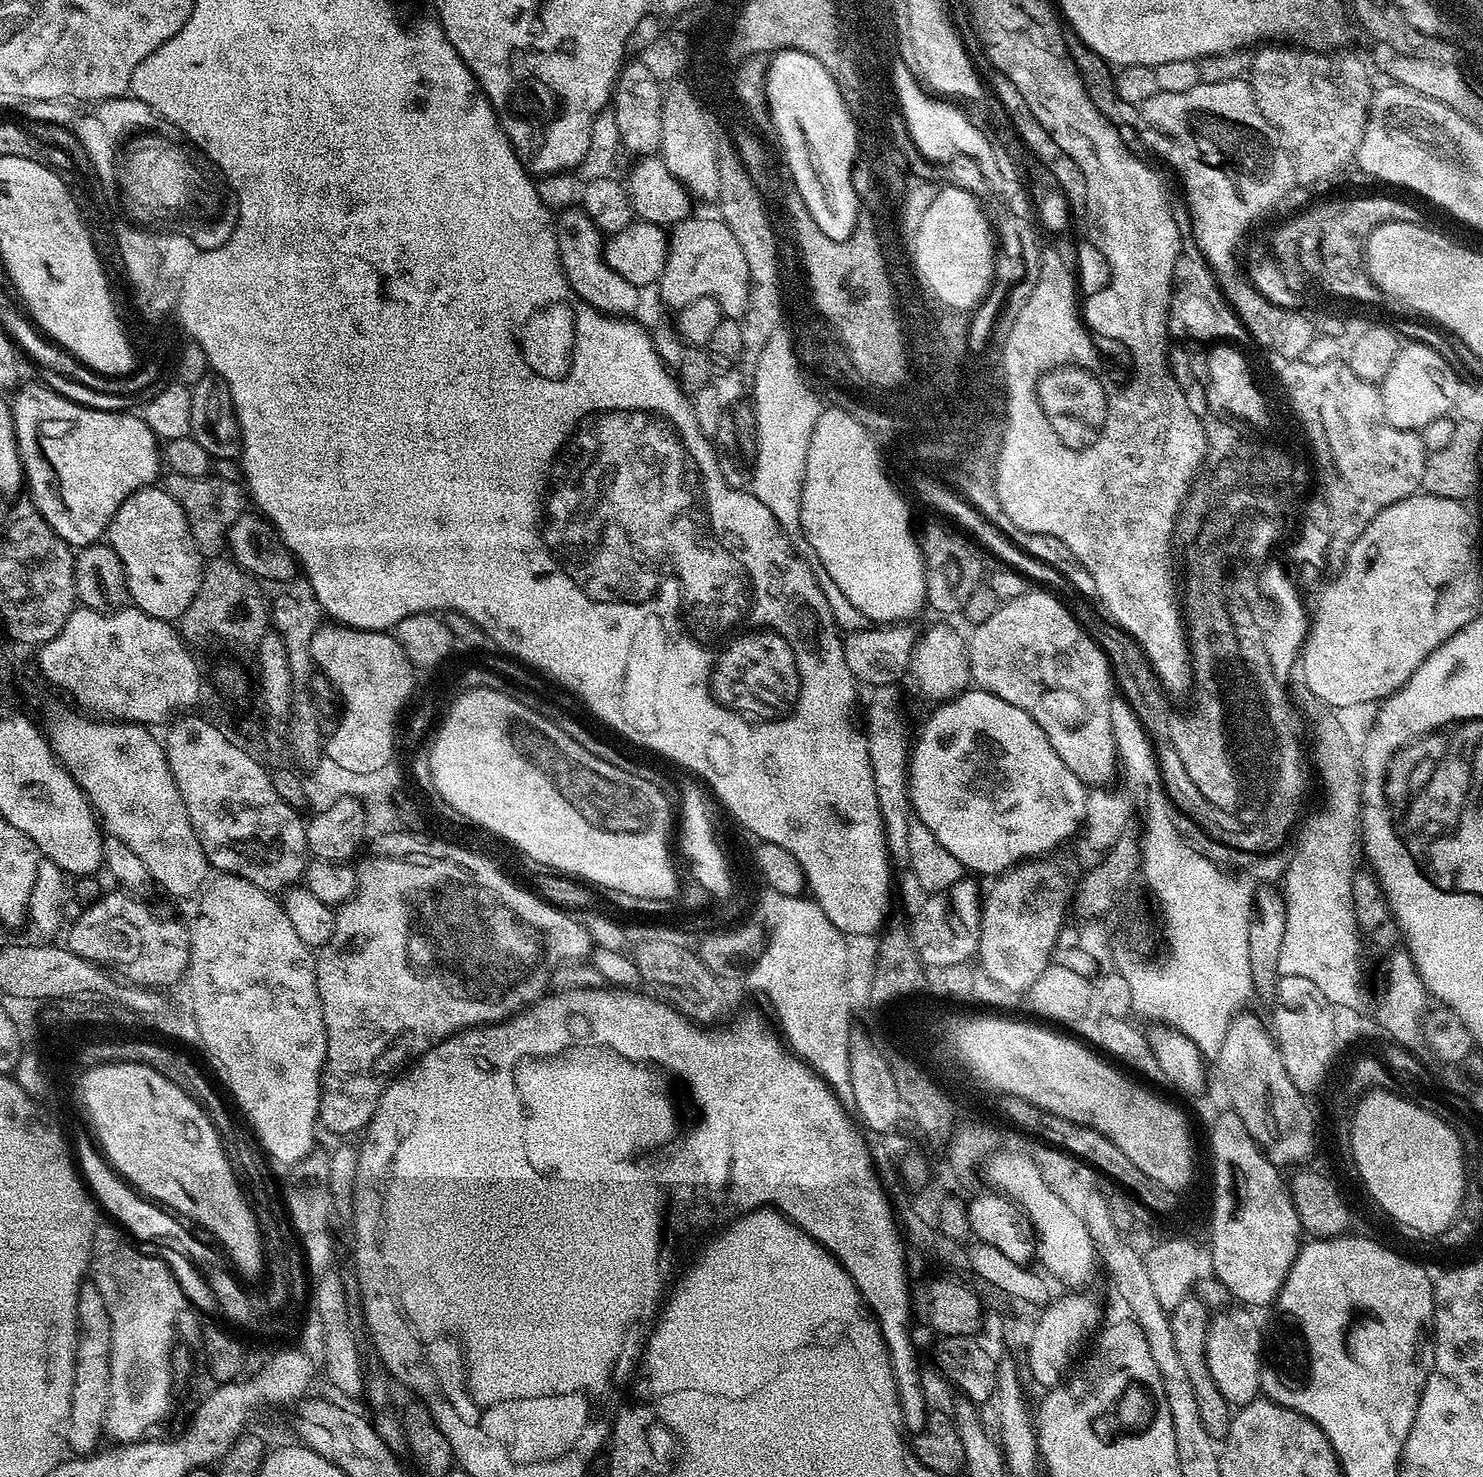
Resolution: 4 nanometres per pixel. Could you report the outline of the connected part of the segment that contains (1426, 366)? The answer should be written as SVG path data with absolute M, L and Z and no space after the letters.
M1413 342L1405 343L1398 350L1390 370L1386 370L1383 380L1378 384L1382 410L1386 412L1386 422L1390 422L1390 426L1398 426L1398 430L1415 432L1453 411L1451 408L1456 404L1456 395L1461 395L1462 384L1461 381L1456 381L1456 376L1452 373L1453 365L1448 365L1439 354L1435 347Z

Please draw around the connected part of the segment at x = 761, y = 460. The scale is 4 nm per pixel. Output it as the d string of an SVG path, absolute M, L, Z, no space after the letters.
M777 335L771 342L766 342L762 354L758 354L756 364L760 370L756 392L759 397L760 435L754 443L756 465L752 471L750 491L756 495L758 502L762 502L762 506L766 506L766 510L770 510L770 514L774 514L778 526L787 534L795 555L812 567L818 586L822 586L822 594L826 594L826 602L830 602L836 627L841 630L867 628L870 622L866 614L862 614L862 610L854 607L850 598L834 586L834 578L826 574L822 562L818 562L818 554L814 554L810 542L806 542L800 530L800 499L806 478L806 458L810 450L810 434L814 434L818 418L816 401L804 391L804 385L796 377L791 356L785 335Z

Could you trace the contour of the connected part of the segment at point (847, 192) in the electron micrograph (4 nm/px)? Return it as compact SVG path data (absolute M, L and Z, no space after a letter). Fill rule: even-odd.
M790 48L771 57L767 75L764 77L764 93L767 96L769 114L772 116L774 136L780 139L780 148L784 151L783 163L798 186L798 194L802 194L800 203L806 206L806 210L810 210L814 222L818 222L818 230L822 230L826 238L850 238L856 225L856 216L860 214L858 189L852 185L852 163L856 160L858 131L834 78L830 78L826 67L817 58Z

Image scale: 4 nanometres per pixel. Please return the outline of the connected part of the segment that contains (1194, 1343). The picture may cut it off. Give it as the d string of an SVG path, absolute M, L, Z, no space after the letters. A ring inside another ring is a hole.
M1190 1294L1169 1315L1170 1330L1173 1331L1175 1349L1178 1350L1179 1360L1194 1388L1195 1401L1198 1402L1199 1417L1202 1418L1203 1429L1213 1442L1222 1442L1232 1425L1234 1415L1233 1405L1222 1398L1222 1390L1214 1386L1214 1378L1210 1378L1210 1366L1206 1366L1206 1334L1208 1333L1208 1321L1210 1311L1197 1297Z

